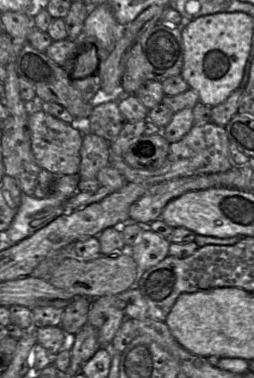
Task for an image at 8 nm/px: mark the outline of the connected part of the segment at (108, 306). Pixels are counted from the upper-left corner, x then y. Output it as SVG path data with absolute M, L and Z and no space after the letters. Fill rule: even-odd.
M105 295L92 299L88 323L97 329L100 346L110 347L125 319L118 295Z

